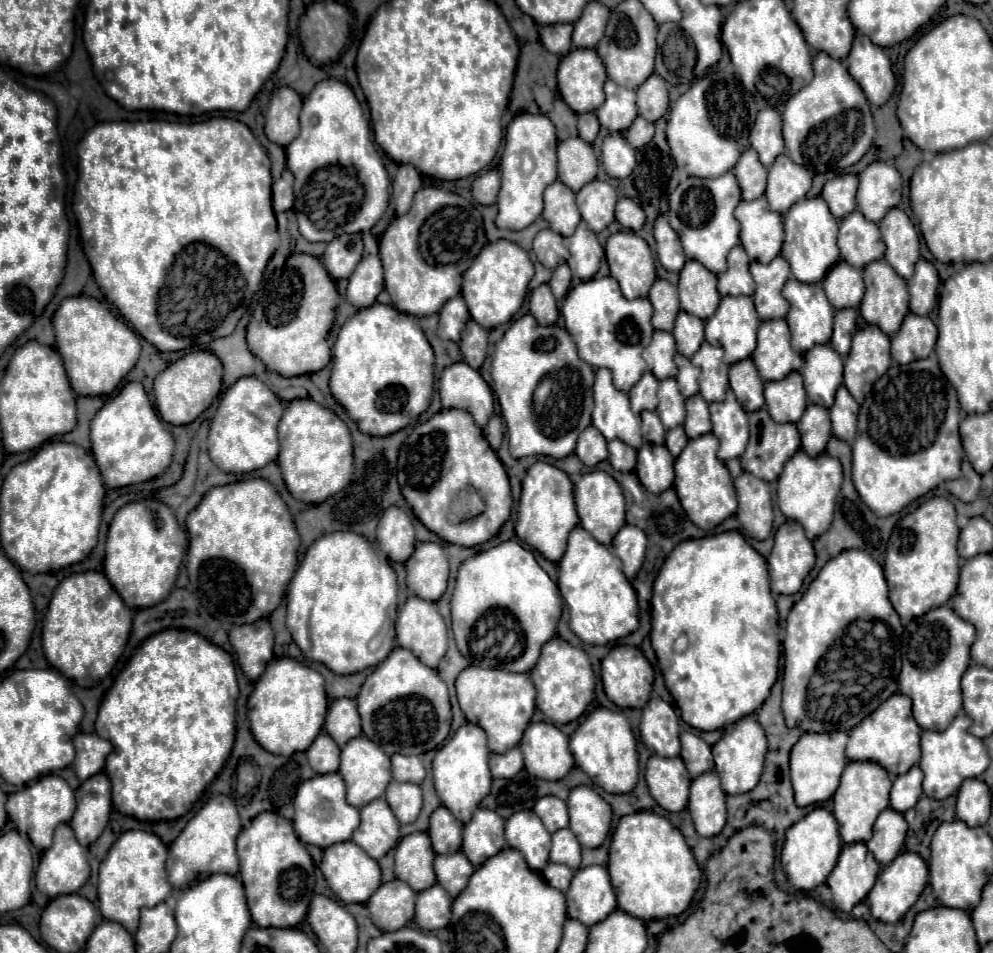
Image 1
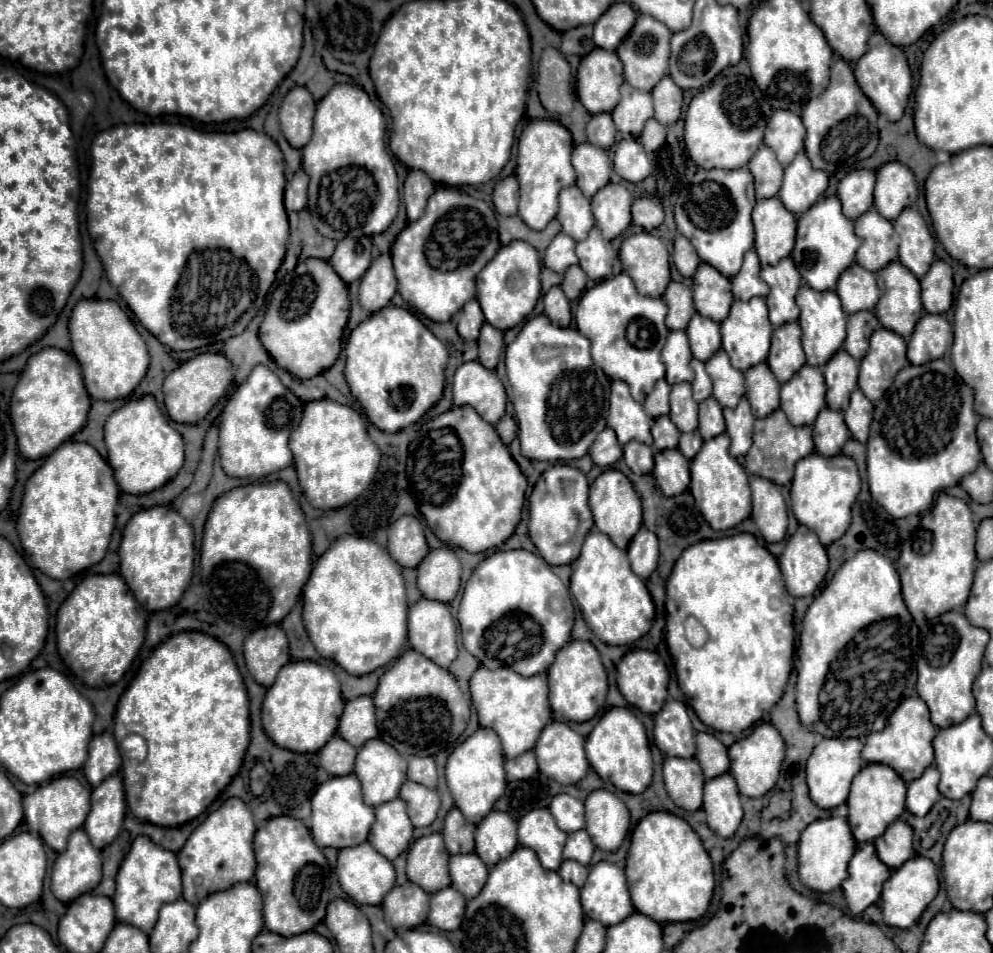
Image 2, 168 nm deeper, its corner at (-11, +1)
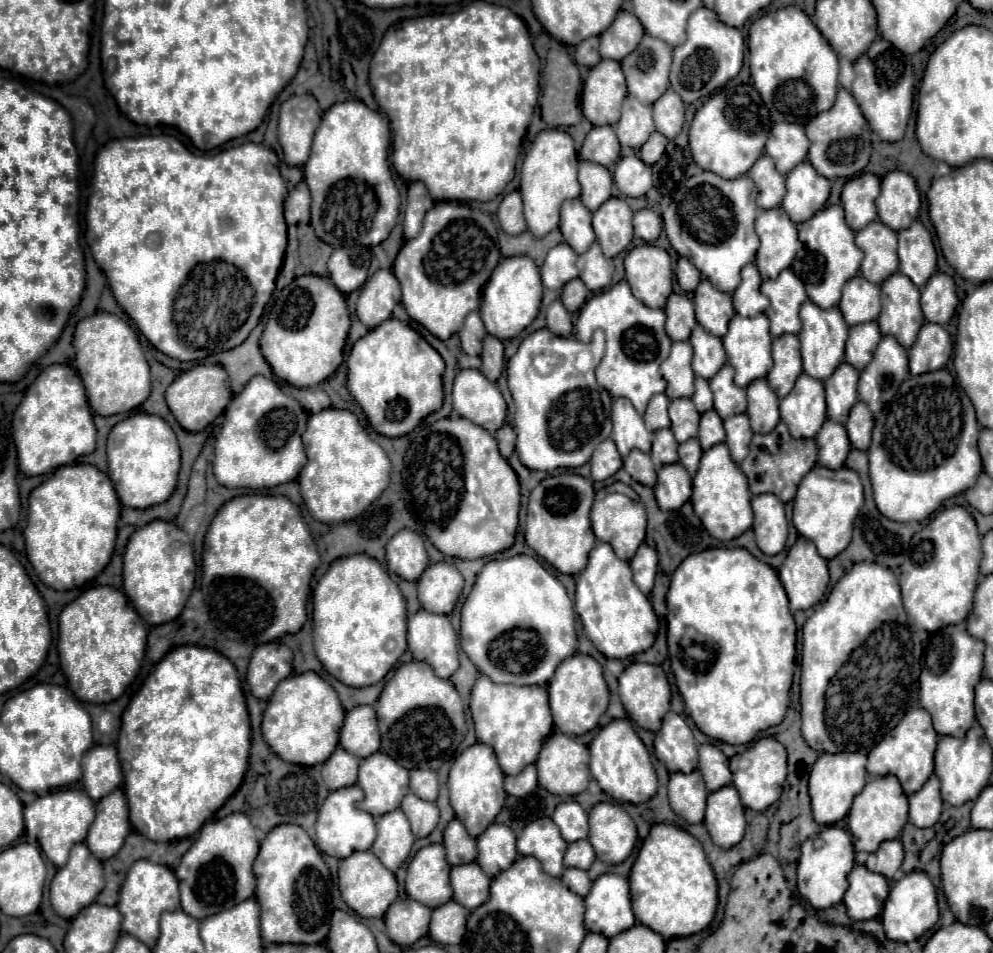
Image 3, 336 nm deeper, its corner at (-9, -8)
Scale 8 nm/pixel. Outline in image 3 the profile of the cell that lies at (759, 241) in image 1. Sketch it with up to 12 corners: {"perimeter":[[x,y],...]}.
{"perimeter":[[783,208],[757,216],[761,240],[755,264],[777,278],[801,250]]}

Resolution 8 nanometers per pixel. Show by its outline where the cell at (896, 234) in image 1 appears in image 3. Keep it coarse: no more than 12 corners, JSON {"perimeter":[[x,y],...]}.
{"perimeter":[[919,220],[897,232],[899,270],[923,286],[937,252]]}

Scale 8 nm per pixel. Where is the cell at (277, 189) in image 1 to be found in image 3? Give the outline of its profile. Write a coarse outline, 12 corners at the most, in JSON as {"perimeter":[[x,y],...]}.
{"perimeter":[[299,182],[285,200],[287,224],[309,222],[309,188]]}

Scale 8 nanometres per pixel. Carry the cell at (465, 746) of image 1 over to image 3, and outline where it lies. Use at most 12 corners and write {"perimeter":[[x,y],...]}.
{"perimeter":[[477,742],[447,782],[457,818],[481,836],[507,798],[493,748]]}

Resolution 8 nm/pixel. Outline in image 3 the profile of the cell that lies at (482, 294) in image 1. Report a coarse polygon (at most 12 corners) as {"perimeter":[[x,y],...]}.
{"perimeter":[[529,256],[501,260],[485,284],[491,336],[515,338],[539,314],[543,284]]}

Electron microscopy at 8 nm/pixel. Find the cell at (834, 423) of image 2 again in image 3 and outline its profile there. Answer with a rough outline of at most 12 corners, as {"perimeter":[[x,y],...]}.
{"perimeter":[[825,420],[819,464],[837,470],[851,450],[845,426]]}

